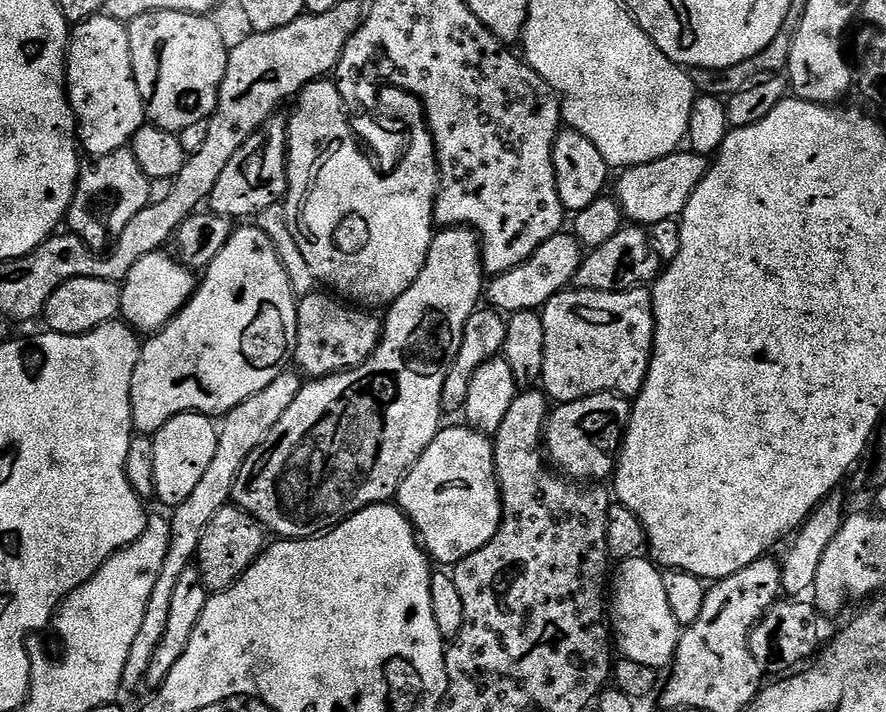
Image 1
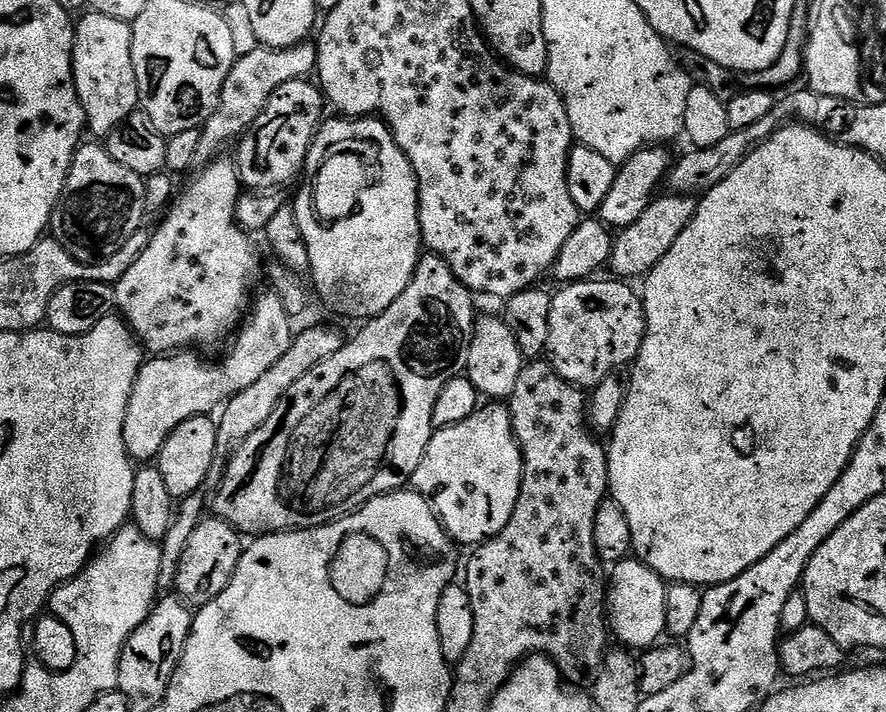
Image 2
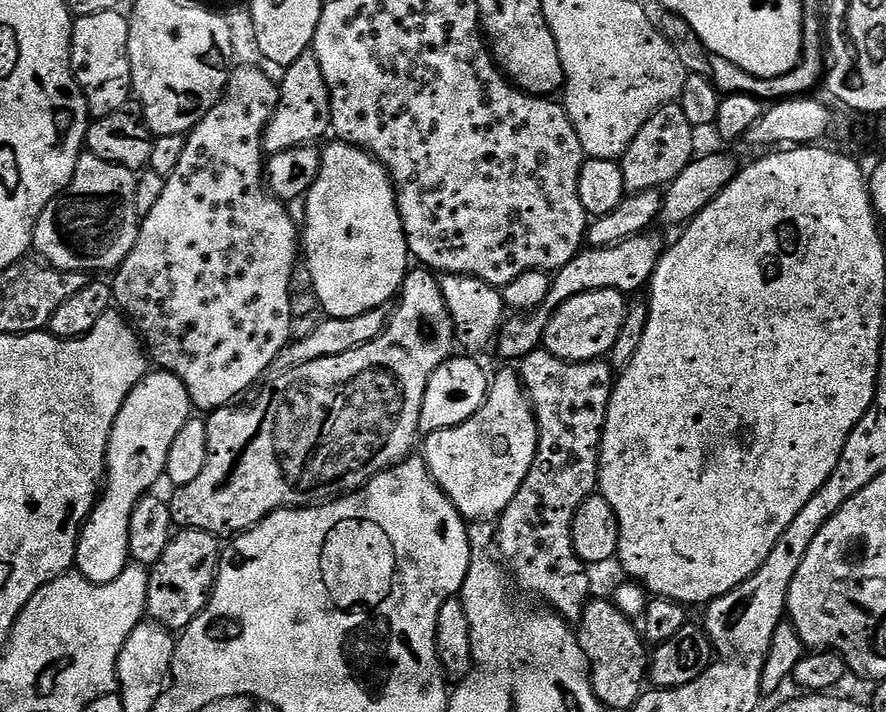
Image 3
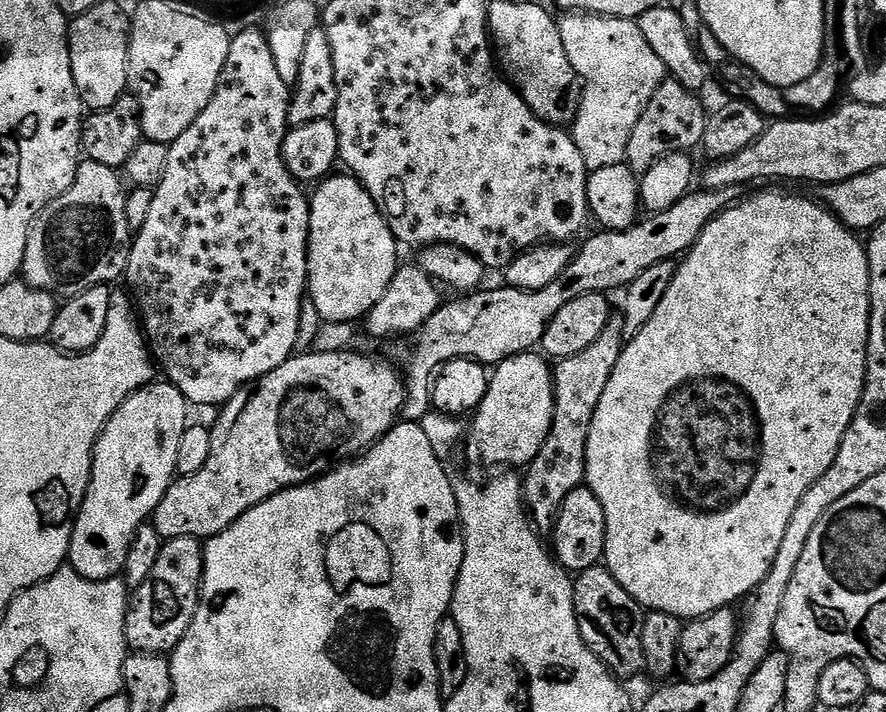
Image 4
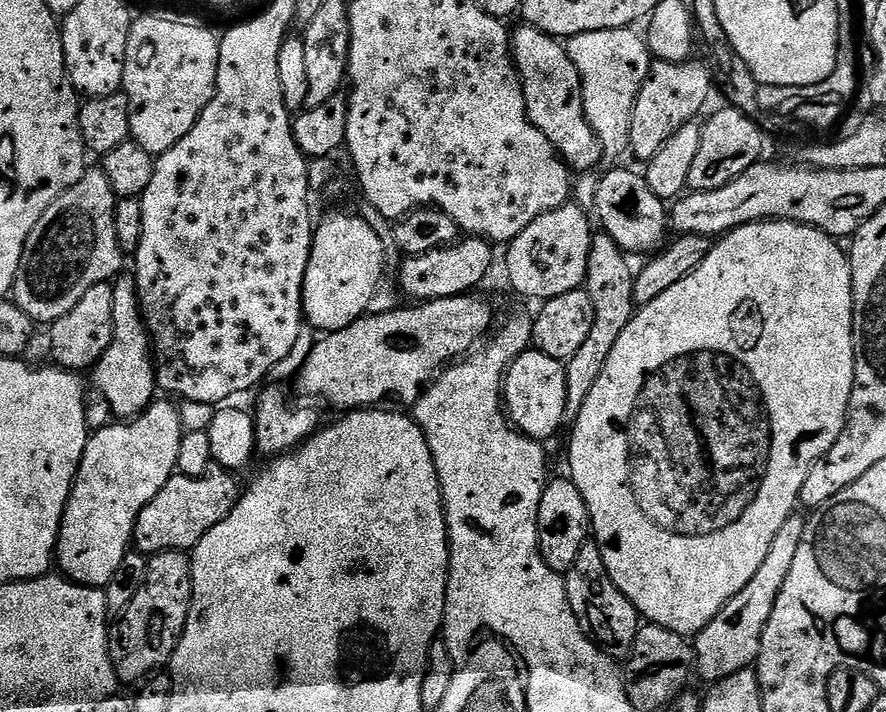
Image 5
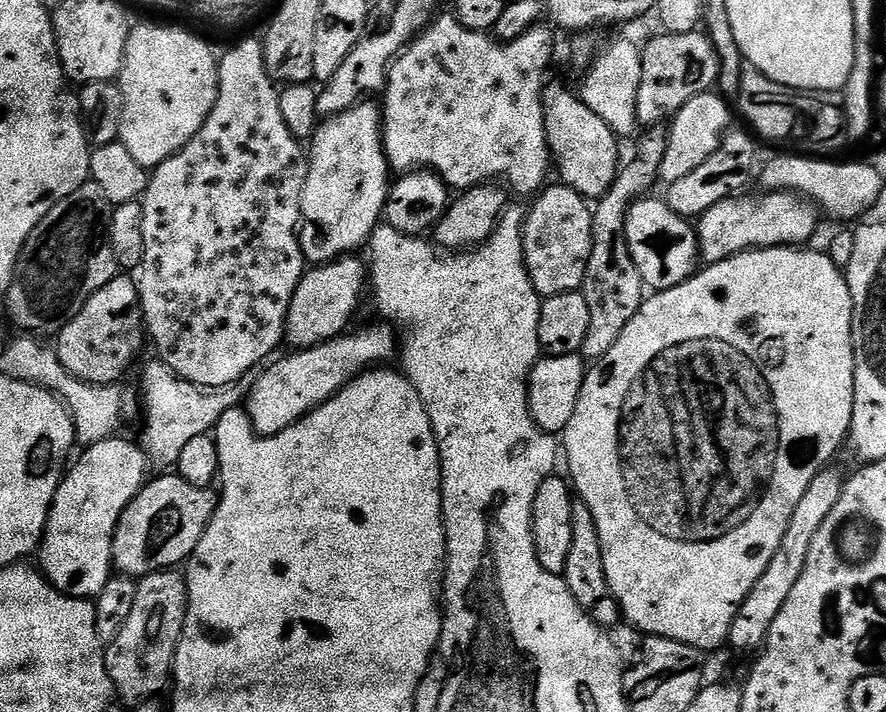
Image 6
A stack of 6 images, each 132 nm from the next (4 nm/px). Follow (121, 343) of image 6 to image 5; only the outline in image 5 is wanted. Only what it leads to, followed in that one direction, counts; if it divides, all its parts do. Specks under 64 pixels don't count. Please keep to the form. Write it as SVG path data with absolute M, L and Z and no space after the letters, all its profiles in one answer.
M111 283L90 286L82 297L82 302L70 310L61 320L51 325L52 356L57 365L77 374L83 373L83 368L91 369L99 364L105 350L112 345L116 335L114 326L114 287Z

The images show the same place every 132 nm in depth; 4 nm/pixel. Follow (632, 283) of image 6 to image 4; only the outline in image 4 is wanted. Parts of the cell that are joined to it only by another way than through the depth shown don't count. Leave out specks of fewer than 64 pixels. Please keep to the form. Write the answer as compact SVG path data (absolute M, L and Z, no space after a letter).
M614 314L608 319L606 330L602 330L602 334L598 334L597 340L590 342L586 350L567 356L555 365L552 385L556 405L550 434L542 450L538 450L538 454L532 459L532 463L527 465L522 476L522 495L530 519L537 529L551 529L562 502L566 502L566 494L585 483L586 442L590 438L594 410L598 410L598 402L602 402L606 382L610 382L614 366L618 366L618 358L625 343L624 317Z

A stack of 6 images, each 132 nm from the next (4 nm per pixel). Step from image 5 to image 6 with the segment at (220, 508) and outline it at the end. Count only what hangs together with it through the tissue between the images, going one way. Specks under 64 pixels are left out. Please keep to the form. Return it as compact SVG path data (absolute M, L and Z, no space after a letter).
M178 474L160 475L164 476L158 477L157 480L149 479L145 483L140 493L130 502L130 506L126 506L126 510L118 518L112 543L112 563L119 575L143 578L152 572L172 570L183 565L198 546L198 542L202 542L202 534L206 534L208 524L212 520L218 503L217 493L212 488L190 486L190 482L186 482Z

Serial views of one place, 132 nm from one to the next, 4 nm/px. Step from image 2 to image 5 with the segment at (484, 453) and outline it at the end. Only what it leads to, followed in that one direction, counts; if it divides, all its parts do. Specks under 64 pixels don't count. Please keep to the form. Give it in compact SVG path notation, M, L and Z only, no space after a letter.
M525 350L508 365L502 381L506 415L517 432L532 440L548 442L568 416L566 402L567 367L561 361L535 350Z

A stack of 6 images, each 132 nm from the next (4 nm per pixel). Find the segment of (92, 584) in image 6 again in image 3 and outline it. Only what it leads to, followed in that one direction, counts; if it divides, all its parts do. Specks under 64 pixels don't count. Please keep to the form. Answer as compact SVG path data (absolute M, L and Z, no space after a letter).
M163 370L149 371L138 382L138 386L130 390L110 430L108 466L100 498L84 521L84 529L80 531L80 541L76 547L75 571L90 582L114 582L114 578L128 568L130 514L134 514L134 506L138 506L140 499L149 495L155 489L152 487L162 480L170 446L174 446L178 430L182 430L182 426L186 426L193 416L190 394L174 374Z

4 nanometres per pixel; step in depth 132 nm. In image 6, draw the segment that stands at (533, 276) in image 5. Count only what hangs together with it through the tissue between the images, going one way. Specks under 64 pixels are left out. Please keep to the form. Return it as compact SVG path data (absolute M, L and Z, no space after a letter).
M549 183L533 199L537 200L533 202L532 209L527 209L522 234L526 270L534 290L542 298L581 291L592 249L592 208L589 201L579 196L570 185L555 183Z

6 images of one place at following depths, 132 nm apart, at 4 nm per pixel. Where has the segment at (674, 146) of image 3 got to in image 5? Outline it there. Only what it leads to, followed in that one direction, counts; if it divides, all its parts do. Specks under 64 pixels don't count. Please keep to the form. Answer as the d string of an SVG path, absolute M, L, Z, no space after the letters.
M653 59L648 66L648 77L642 82L642 90L636 99L636 105L632 107L632 117L630 118L630 136L628 148L641 162L647 162L682 130L682 126L693 123L697 119L696 115L708 104L708 95L714 92L714 81L712 73L708 71L703 63L695 62L680 63L678 61L662 61Z

